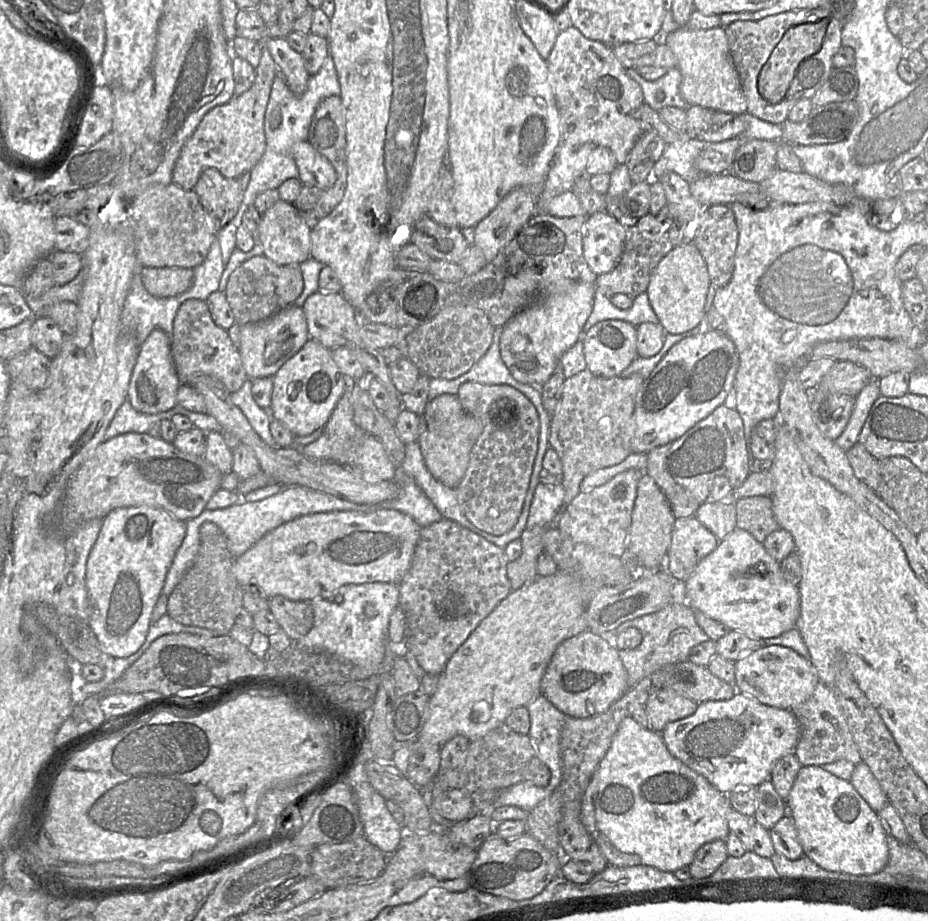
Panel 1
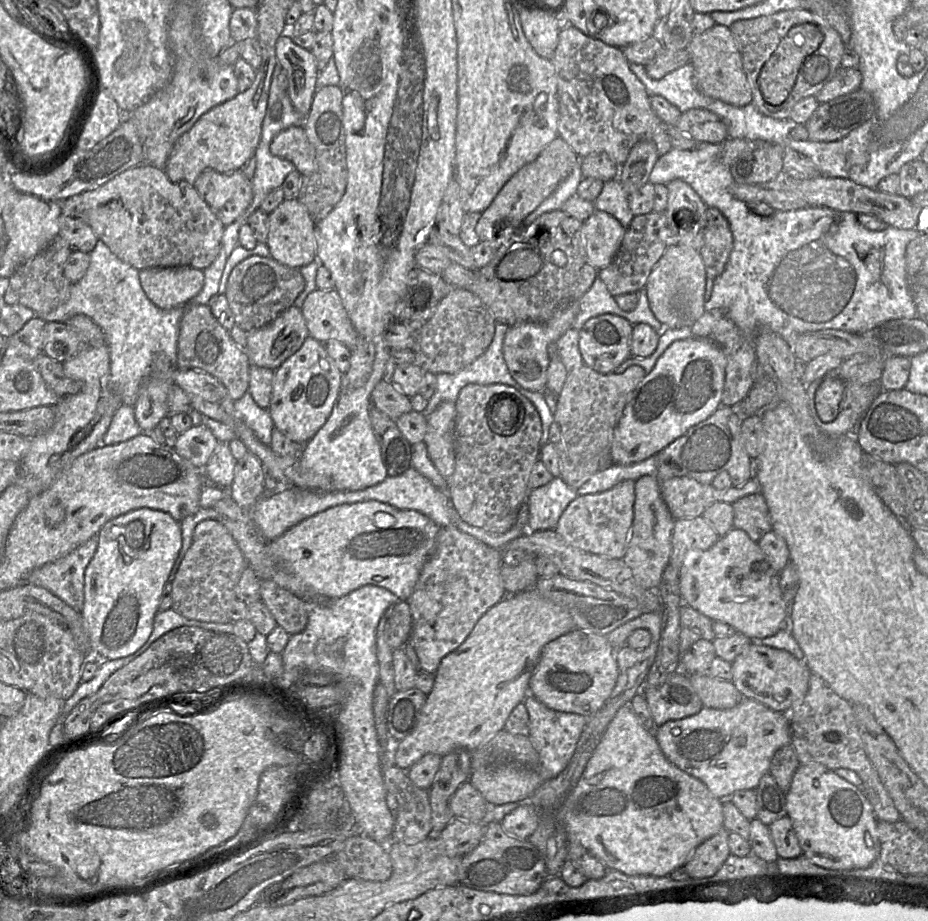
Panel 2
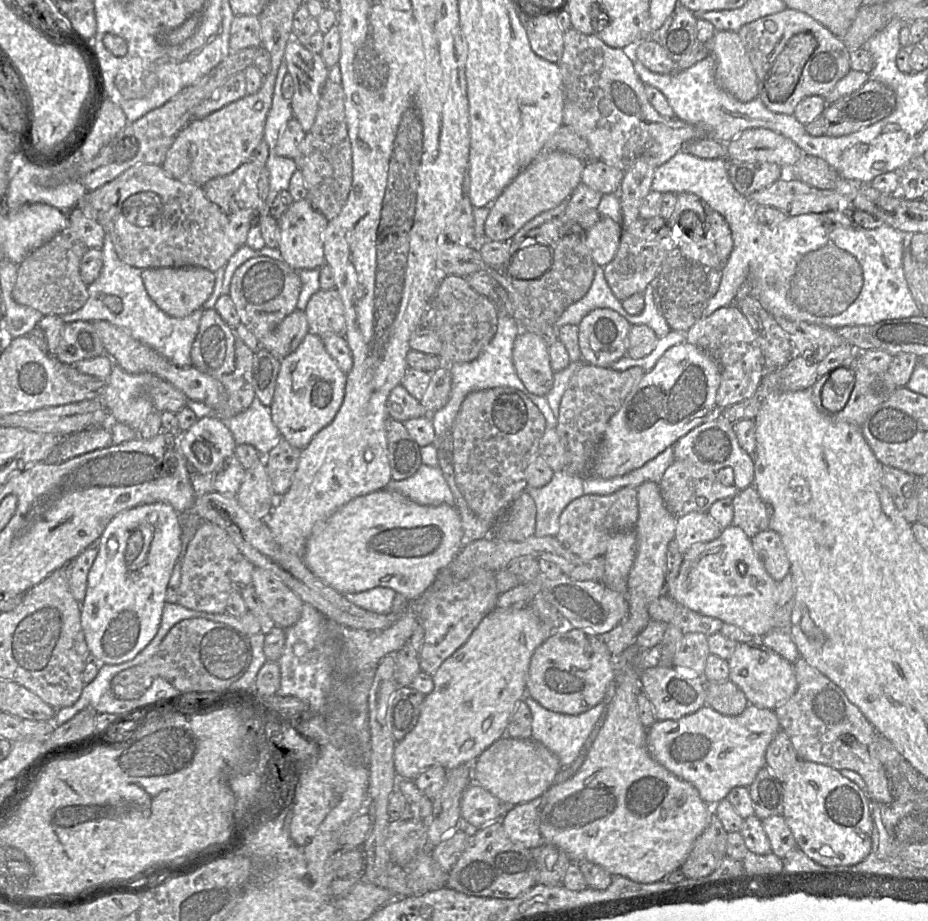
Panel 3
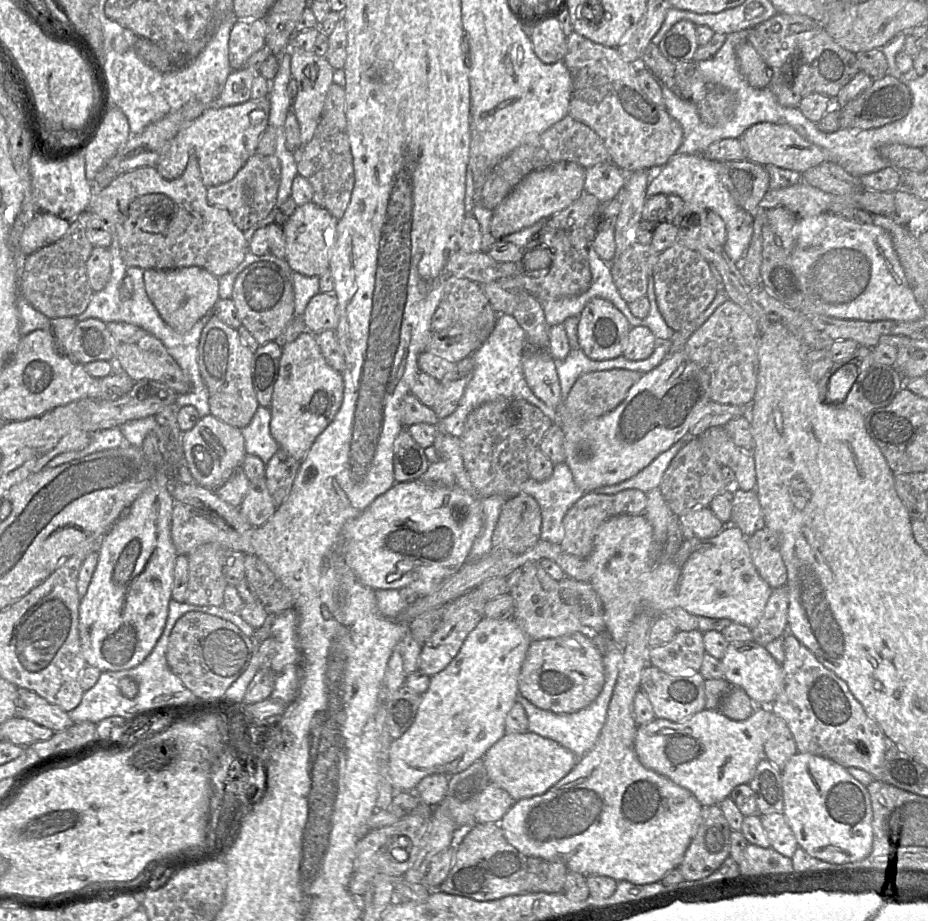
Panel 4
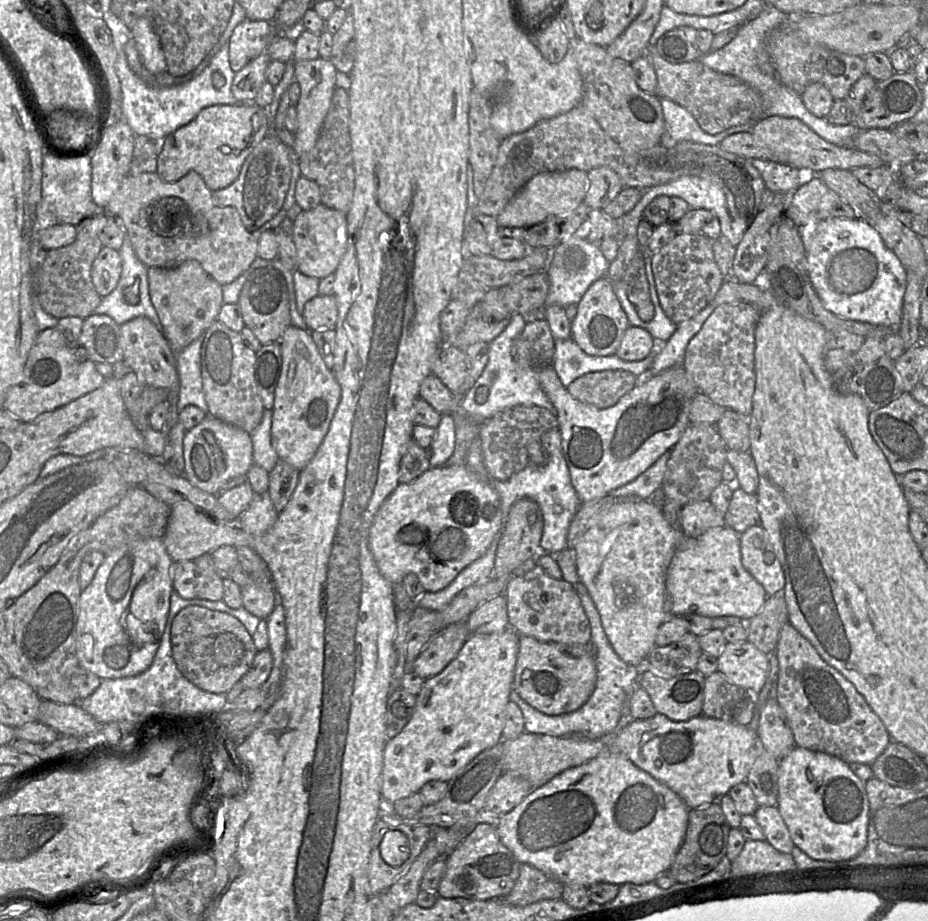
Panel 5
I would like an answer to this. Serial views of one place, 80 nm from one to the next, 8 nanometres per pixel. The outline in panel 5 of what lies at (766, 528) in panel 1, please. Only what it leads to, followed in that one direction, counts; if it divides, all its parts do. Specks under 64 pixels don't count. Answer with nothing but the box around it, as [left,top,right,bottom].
[724,488,761,534]

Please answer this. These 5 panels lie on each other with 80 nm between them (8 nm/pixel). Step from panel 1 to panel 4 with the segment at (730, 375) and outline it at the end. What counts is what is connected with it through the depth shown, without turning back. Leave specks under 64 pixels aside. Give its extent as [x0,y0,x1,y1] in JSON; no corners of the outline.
[563,348,710,493]

